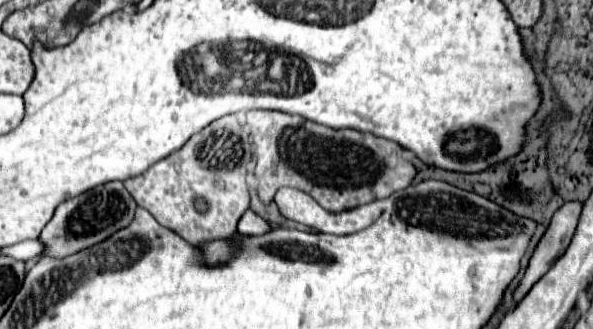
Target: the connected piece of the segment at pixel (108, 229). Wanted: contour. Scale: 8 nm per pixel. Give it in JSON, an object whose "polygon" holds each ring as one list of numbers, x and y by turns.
{"polygon":[[110,181,104,185,98,185,78,197,72,197,56,207,54,217,46,223,46,227,40,233,40,241,44,245,44,257,64,259,68,255,74,255,78,251,84,251,86,247,92,247,96,243,102,243,108,239,114,231,120,231,128,227,136,213,136,201,128,193,128,189,120,181]]}

